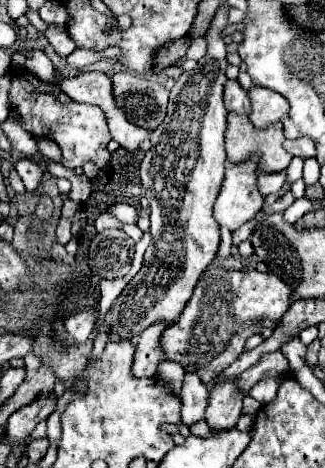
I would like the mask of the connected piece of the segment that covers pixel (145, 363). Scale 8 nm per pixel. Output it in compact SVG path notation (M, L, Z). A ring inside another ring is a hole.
M153 324L149 326L137 340L135 356L131 372L137 378L151 378L157 372L157 364L165 360L161 348L159 348L159 334L165 330L165 324Z

